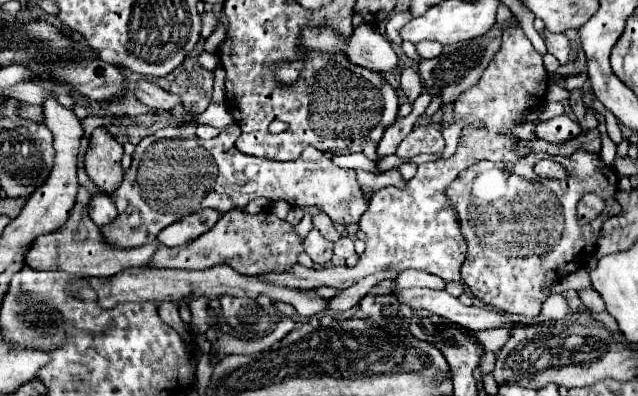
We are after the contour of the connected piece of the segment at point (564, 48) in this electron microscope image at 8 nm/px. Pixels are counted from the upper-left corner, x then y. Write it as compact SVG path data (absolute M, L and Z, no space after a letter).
M548 30L542 32L542 38L546 42L548 52L564 66L570 62L570 42L564 34L550 34Z

